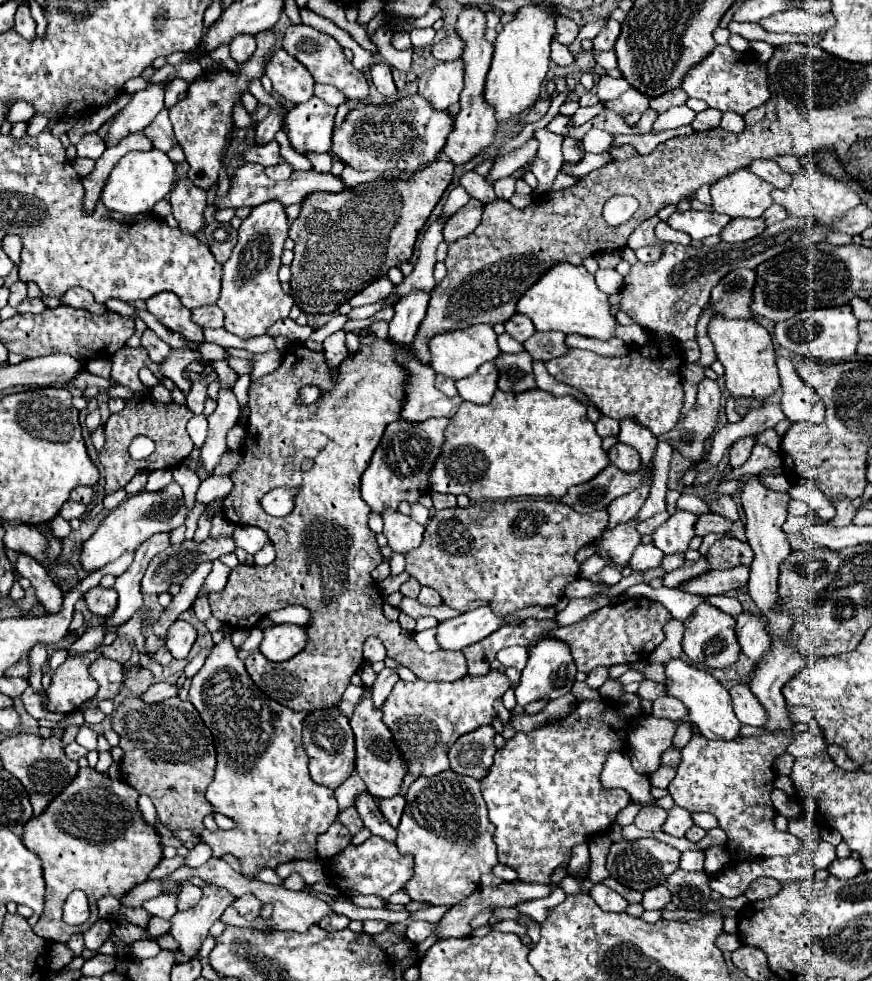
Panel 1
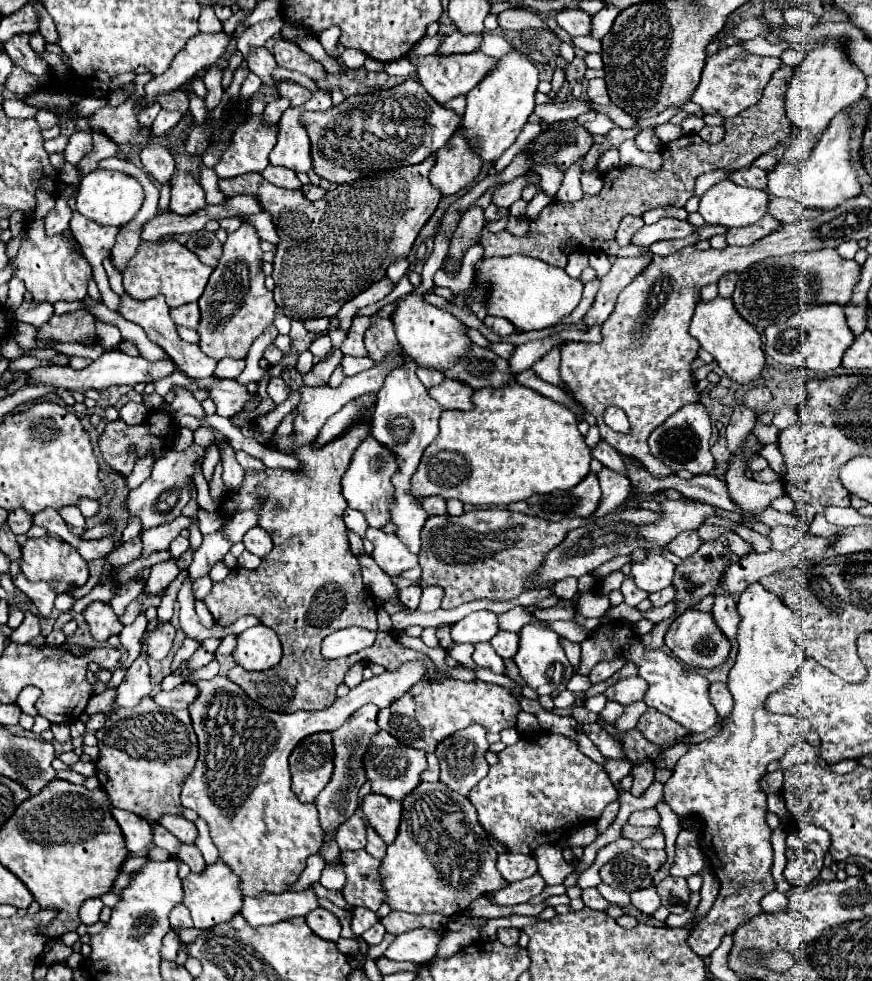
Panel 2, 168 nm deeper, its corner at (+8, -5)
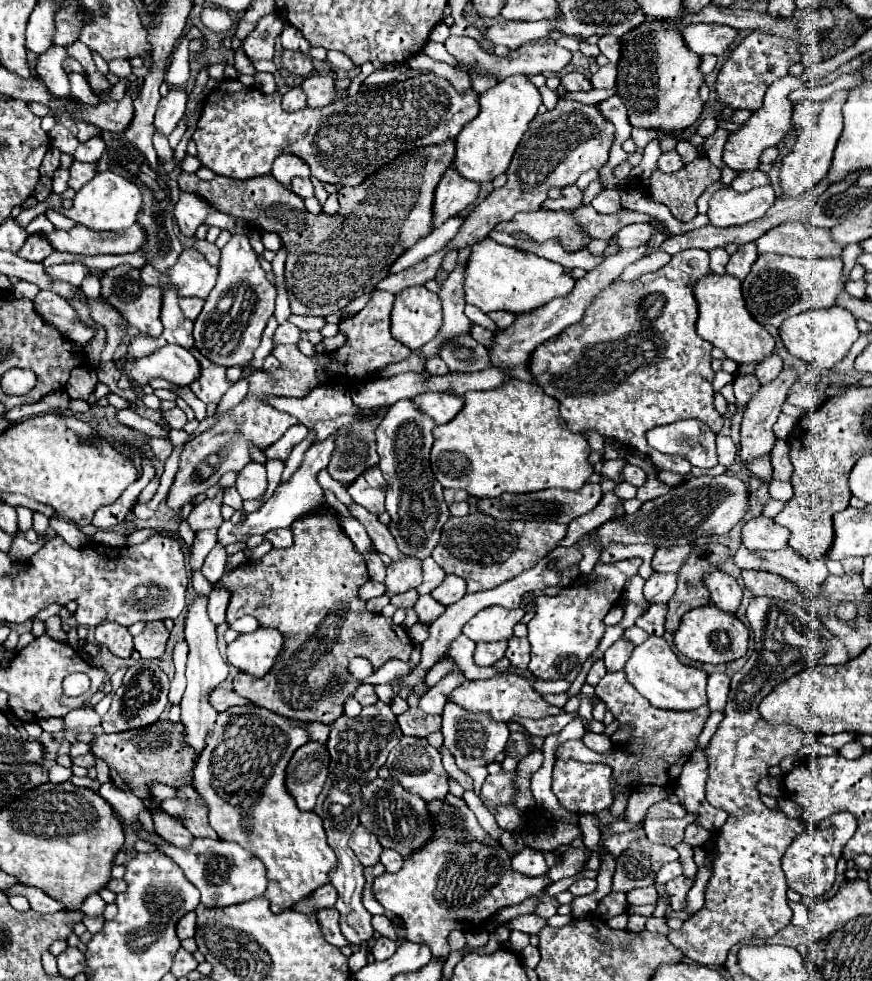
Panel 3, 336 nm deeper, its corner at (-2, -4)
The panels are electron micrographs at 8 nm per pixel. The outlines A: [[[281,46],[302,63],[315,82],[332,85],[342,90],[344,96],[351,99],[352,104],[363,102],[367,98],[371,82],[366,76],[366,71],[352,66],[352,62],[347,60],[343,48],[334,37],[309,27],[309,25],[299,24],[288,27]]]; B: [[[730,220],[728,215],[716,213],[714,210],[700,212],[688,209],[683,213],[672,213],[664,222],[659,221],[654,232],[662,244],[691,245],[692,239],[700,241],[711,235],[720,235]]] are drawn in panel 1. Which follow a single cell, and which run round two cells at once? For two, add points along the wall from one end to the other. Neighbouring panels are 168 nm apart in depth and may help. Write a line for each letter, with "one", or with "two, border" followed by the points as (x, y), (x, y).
A: one
B: two, border (664, 222), (676, 230), (685, 232), (691, 239)

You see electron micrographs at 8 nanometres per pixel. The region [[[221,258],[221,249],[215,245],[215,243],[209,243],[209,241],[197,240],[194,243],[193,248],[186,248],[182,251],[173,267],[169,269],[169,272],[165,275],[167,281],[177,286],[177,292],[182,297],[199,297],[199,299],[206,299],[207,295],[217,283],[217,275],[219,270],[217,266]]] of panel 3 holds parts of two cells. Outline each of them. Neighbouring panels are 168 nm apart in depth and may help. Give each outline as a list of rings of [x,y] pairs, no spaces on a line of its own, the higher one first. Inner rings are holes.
[[[197,240],[193,246],[196,251],[199,251],[201,255],[206,258],[208,263],[218,266],[221,258],[221,249],[215,245],[215,243],[209,243],[209,241]]]
[[[186,248],[165,277],[177,286],[179,296],[205,300],[217,283],[218,273],[217,266],[208,263],[199,251]]]

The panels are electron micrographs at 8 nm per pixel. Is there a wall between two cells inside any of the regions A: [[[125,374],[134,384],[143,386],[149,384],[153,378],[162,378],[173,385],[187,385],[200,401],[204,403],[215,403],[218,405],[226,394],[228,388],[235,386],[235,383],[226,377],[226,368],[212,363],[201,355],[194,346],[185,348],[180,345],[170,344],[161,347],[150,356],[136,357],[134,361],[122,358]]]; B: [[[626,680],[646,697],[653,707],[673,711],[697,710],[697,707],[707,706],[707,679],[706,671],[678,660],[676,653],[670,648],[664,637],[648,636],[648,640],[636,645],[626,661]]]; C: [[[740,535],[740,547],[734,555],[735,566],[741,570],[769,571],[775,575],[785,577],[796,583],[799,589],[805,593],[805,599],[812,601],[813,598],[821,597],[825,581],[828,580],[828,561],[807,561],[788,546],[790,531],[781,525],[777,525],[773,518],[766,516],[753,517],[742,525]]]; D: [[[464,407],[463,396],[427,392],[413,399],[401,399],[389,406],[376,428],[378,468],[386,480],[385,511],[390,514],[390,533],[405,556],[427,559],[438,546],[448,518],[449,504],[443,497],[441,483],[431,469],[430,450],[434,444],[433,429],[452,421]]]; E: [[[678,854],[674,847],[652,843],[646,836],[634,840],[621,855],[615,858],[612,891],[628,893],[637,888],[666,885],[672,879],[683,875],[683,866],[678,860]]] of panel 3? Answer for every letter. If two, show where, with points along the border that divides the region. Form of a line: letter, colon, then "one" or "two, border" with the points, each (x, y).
A: two, border (189, 348), (188, 350), (200, 365), (200, 377), (189, 386)
B: one
C: two, border (740, 546), (742, 545), (751, 551), (764, 549), (778, 550), (789, 546)
D: two, border (413, 400), (413, 403), (435, 425)
E: two, border (677, 860), (664, 864), (655, 873), (653, 877), (654, 885)

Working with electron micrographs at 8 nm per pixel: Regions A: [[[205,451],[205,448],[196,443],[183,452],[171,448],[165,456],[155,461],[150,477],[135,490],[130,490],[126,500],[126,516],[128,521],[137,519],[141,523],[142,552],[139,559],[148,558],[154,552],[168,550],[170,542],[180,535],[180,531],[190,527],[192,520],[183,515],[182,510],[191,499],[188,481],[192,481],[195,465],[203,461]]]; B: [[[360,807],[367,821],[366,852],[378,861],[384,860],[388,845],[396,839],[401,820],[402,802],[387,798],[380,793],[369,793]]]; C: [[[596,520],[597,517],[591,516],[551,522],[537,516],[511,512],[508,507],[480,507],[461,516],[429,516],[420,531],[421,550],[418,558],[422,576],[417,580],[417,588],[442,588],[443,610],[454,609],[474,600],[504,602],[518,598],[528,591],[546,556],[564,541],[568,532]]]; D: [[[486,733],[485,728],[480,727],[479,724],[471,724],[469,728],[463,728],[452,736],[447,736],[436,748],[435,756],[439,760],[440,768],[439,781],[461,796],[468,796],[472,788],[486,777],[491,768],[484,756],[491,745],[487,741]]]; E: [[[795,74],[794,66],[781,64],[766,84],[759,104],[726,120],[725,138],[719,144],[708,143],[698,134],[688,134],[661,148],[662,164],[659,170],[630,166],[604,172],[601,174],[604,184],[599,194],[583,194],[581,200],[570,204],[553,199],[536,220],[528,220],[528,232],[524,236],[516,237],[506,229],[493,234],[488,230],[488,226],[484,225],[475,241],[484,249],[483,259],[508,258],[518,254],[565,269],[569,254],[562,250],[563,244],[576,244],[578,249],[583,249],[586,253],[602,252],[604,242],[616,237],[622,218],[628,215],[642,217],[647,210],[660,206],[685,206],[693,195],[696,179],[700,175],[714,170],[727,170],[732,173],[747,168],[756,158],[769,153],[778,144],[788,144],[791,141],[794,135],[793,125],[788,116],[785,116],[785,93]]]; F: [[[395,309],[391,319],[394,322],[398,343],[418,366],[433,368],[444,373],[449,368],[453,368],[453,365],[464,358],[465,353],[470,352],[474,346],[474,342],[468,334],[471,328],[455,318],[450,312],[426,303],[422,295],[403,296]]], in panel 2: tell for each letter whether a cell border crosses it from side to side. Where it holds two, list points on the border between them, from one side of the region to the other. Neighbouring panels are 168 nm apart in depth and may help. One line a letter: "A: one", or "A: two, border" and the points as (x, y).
A: two, border (183, 515), (177, 516), (167, 523), (149, 527), (142, 531)
B: two, border (367, 825), (377, 834), (387, 845)
C: one
D: one
E: one
F: one

